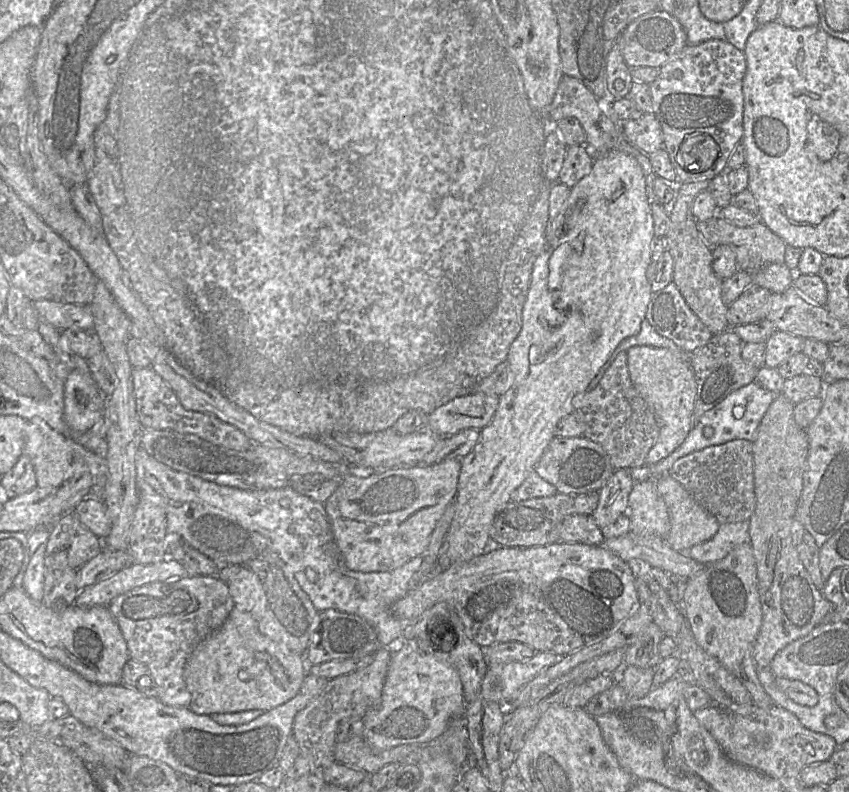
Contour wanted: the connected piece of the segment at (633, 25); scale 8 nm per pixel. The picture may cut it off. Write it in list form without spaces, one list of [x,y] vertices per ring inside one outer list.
[[[657,9],[633,20],[620,35],[618,45],[629,68],[660,68],[681,53],[688,43],[686,32],[680,22],[666,11]]]

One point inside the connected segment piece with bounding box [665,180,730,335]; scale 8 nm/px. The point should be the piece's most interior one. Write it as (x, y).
(692, 257)

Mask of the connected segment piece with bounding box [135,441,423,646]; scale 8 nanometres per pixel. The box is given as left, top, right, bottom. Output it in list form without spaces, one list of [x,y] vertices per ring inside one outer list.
[[[140,441],[140,446],[138,450],[143,450],[143,452],[145,453],[145,455],[143,455],[143,452],[138,451],[135,456],[136,484],[137,484],[138,492],[140,492],[141,495],[158,496],[162,499],[163,507],[166,513],[167,535],[171,535],[171,534],[179,535],[181,539],[184,540],[190,547],[196,549],[197,551],[199,551],[200,553],[202,553],[203,555],[211,559],[219,568],[219,570],[227,568],[229,566],[236,566],[236,565],[239,566],[239,565],[247,564],[249,561],[256,558],[257,555],[259,555],[259,553],[262,550],[273,550],[280,556],[280,558],[284,561],[284,563],[289,568],[289,570],[293,573],[294,578],[298,582],[300,588],[309,597],[311,603],[313,604],[313,606],[316,608],[317,611],[322,612],[328,609],[333,609],[333,610],[338,610],[341,612],[354,614],[361,617],[375,629],[378,640],[382,646],[387,646],[393,640],[402,637],[402,631],[405,627],[406,622],[392,615],[391,606],[397,600],[404,597],[407,594],[407,592],[410,590],[410,581],[415,575],[415,573],[419,570],[422,564],[422,561],[423,561],[422,555],[412,558],[401,567],[391,571],[358,572],[358,571],[350,570],[346,566],[343,555],[340,552],[335,542],[334,535],[331,528],[331,523],[326,511],[324,510],[323,503],[314,501],[307,496],[299,494],[289,486],[284,488],[249,491],[249,490],[242,490],[242,489],[238,489],[230,486],[218,485],[214,482],[203,480],[202,478],[199,478],[197,476],[193,476],[184,472],[173,470],[167,465],[158,462],[155,458],[150,456],[144,448],[141,447],[141,441]]]

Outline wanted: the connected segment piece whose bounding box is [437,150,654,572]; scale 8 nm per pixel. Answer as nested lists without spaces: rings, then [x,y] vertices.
[[[620,150],[596,154],[590,173],[570,189],[560,211],[565,218],[566,232],[556,243],[548,244],[533,265],[522,311],[522,328],[507,356],[513,384],[499,397],[492,421],[480,430],[479,442],[461,460],[454,515],[437,560],[439,572],[501,547],[490,541],[495,515],[510,502],[512,493],[534,470],[555,437],[559,422],[574,412],[573,400],[587,391],[591,380],[620,342],[639,333],[652,294],[646,275],[652,262],[651,242],[654,238],[650,204],[639,163],[632,155]]]

